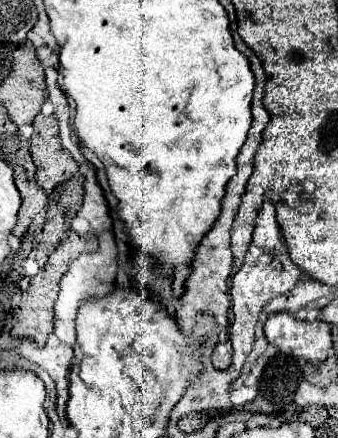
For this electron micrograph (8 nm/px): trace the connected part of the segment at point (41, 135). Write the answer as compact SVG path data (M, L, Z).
M38 114L34 118L34 134L30 138L30 154L36 164L36 180L52 192L58 184L70 180L78 172L78 162L62 148L60 120Z

